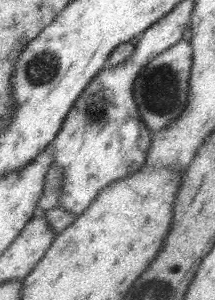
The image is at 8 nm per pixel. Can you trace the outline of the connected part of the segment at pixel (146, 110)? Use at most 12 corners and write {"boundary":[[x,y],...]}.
{"boundary":[[192,47],[148,61],[132,94],[144,126],[162,130],[188,98]]}

